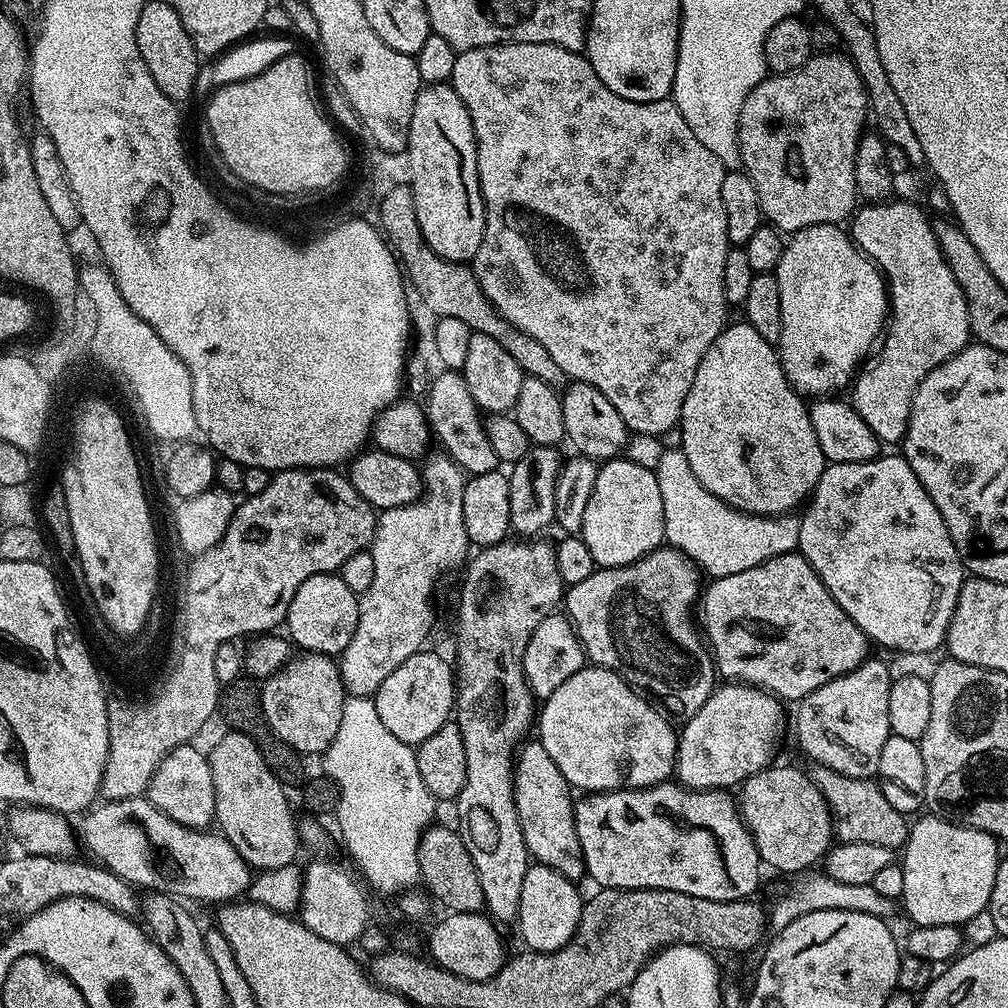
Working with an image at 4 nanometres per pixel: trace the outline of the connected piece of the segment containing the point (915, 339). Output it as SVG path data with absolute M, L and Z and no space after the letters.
M896 199L865 203L865 208L860 206L855 209L850 220L853 242L880 269L880 275L884 277L888 289L890 315L886 321L886 331L874 354L863 361L850 385L852 409L862 418L862 422L866 422L866 426L870 426L872 433L884 446L899 445L903 441L914 394L926 374L968 347L972 336L968 299L962 294L962 286L958 286L958 278L954 278L950 266L946 266L944 255L936 241L933 221L928 221L929 213L908 200Z

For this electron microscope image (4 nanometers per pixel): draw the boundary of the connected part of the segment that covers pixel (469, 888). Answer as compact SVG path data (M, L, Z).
M429 826L418 842L418 866L420 880L427 895L436 900L448 912L485 911L482 882L478 882L478 874L474 870L474 862L470 862L470 854L462 842L459 831L452 828L436 828Z

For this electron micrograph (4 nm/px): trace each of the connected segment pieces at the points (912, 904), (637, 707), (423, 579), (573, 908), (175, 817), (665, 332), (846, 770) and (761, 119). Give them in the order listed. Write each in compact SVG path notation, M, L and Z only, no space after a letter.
M924 814L917 824L908 829L908 841L902 849L902 867L906 874L906 886L902 897L904 912L913 921L913 925L926 926L964 926L967 920L983 913L990 902L990 894L994 890L994 878L998 874L998 866L1002 855L1001 845L995 836L982 830L967 828L961 824L951 824L948 820L931 814Z
M586 666L582 670L578 670L578 674L574 674L571 678L566 678L566 682L562 682L562 686L558 686L558 690L554 690L554 694L550 694L550 698L543 701L542 707L538 712L538 728L539 724L540 733L538 733L538 739L542 746L546 746L546 754L550 754L550 758L554 758L554 766L558 766L558 770L562 770L562 778L566 778L568 785L576 790L581 788L579 791L584 794L591 794L593 792L618 792L634 788L652 788L656 784L665 783L673 775L676 767L678 732L675 727L673 729L671 728L673 725L670 723L669 717L653 707L641 693L631 688L621 676L616 672L611 672L608 668Z
M447 454L439 455L423 461L424 491L420 499L401 508L383 509L376 517L376 536L370 549L374 558L374 582L360 596L358 630L354 630L350 646L338 657L340 677L353 696L375 697L378 686L406 658L427 645L424 643L436 620L432 609L436 583L443 572L459 569L469 559L466 522L462 522L466 473Z
M533 863L526 870L526 878L522 878L522 898L520 899L520 936L524 939L523 947L533 952L557 952L574 934L574 930L580 921L580 915L584 909L584 900L577 885L573 881L567 880L556 870L550 870L545 864Z
M189 743L176 747L174 751L166 756L158 770L152 775L152 780L148 784L146 798L155 806L162 810L172 821L180 825L186 825L188 828L207 829L214 821L216 811L214 810L214 784L213 775L210 772L210 766L207 756L200 754L190 746Z
M491 44L459 53L454 62L450 87L470 114L476 139L480 193L484 199L484 241L478 254L470 261L486 298L514 328L534 338L562 366L569 381L589 384L602 390L606 398L622 414L629 433L663 437L677 427L682 414L682 402L690 394L698 362L710 350L714 338L726 327L730 305L722 290L726 254L729 250L726 234L726 206L722 206L722 182L725 169L682 118L671 98L654 102L634 102L622 98L598 78L587 55L571 52L553 44Z
M869 658L863 664L859 664L854 670L850 670L850 674L834 678L830 682L826 682L826 686L818 686L818 690L814 690L805 700L799 701L796 712L796 740L800 743L800 748L813 760L813 765L829 768L834 770L842 776L849 776L850 778L858 778L859 780L870 780L875 777L878 770L878 758L882 754L882 745L886 743L886 738L890 735L892 727L890 726L890 690L892 689L893 673L888 673L888 668L880 660Z
M836 50L814 54L796 72L769 75L761 84L754 86L754 90L750 90L746 102L742 102L742 114L740 115L740 163L743 171L747 172L754 182L754 190L758 194L763 219L771 227L781 234L795 234L803 228L818 226L819 224L839 225L853 215L858 204L854 154L858 150L860 137L865 135L866 132L864 119L867 121L869 116L867 91L864 89L862 78L859 77L858 70L855 69L848 56Z

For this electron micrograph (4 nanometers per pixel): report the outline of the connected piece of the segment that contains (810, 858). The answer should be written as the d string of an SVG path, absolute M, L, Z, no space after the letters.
M763 768L739 785L740 818L752 835L761 861L780 872L799 874L823 861L834 844L832 812L822 794L805 772L796 768Z

